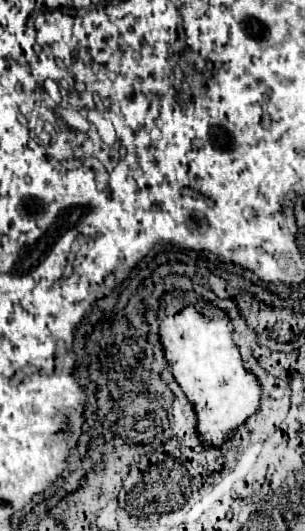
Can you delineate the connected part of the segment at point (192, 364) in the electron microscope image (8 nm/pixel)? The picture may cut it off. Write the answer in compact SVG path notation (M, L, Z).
M171 294L161 296L157 312L159 340L163 344L167 366L195 408L195 430L201 446L221 448L223 442L235 436L237 428L243 426L247 418L261 410L263 386L253 370L245 366L245 360L233 340L233 322L225 312L219 322L211 322L195 308L195 304L189 304L169 316L165 310L169 298Z

